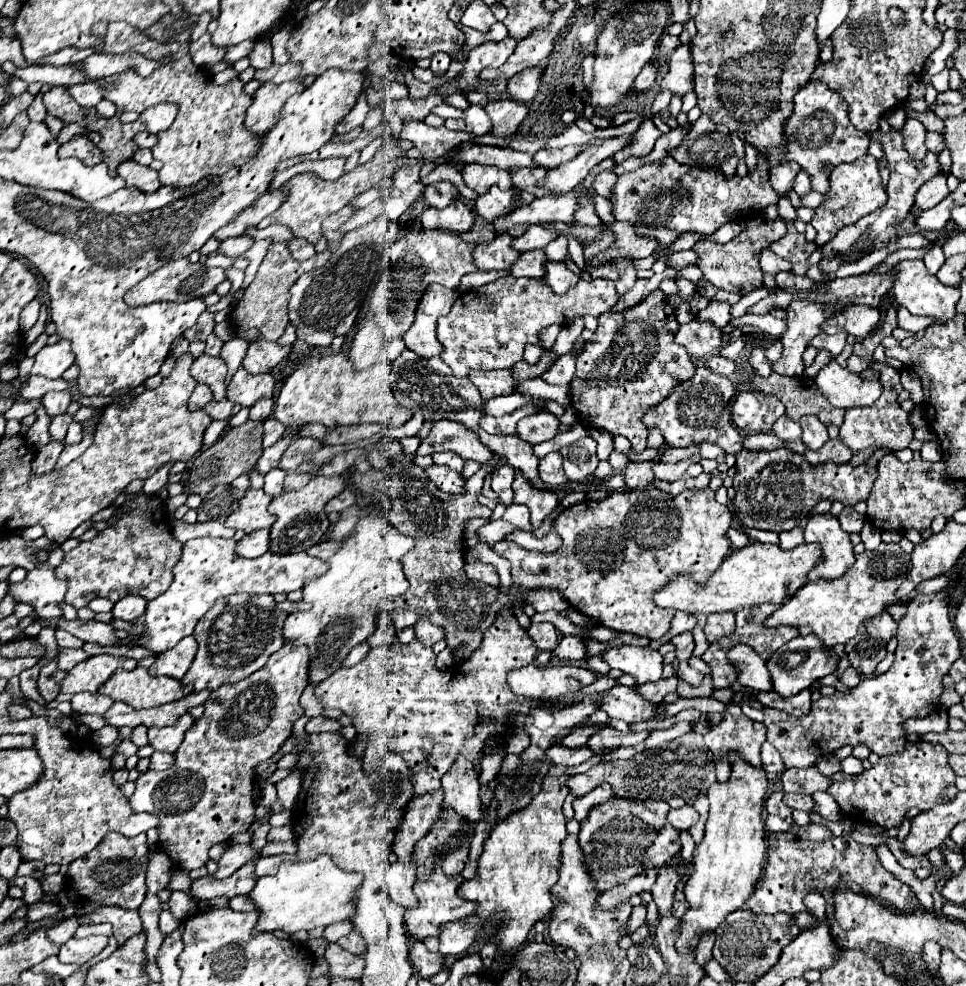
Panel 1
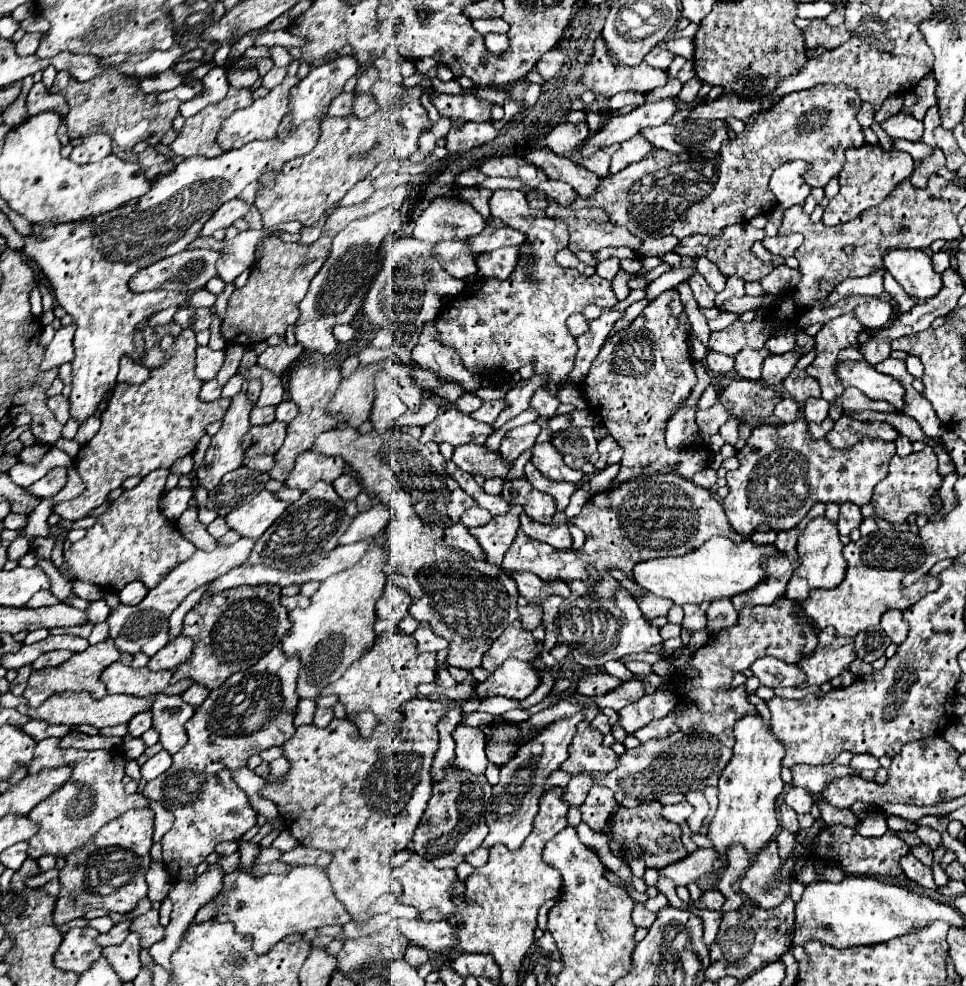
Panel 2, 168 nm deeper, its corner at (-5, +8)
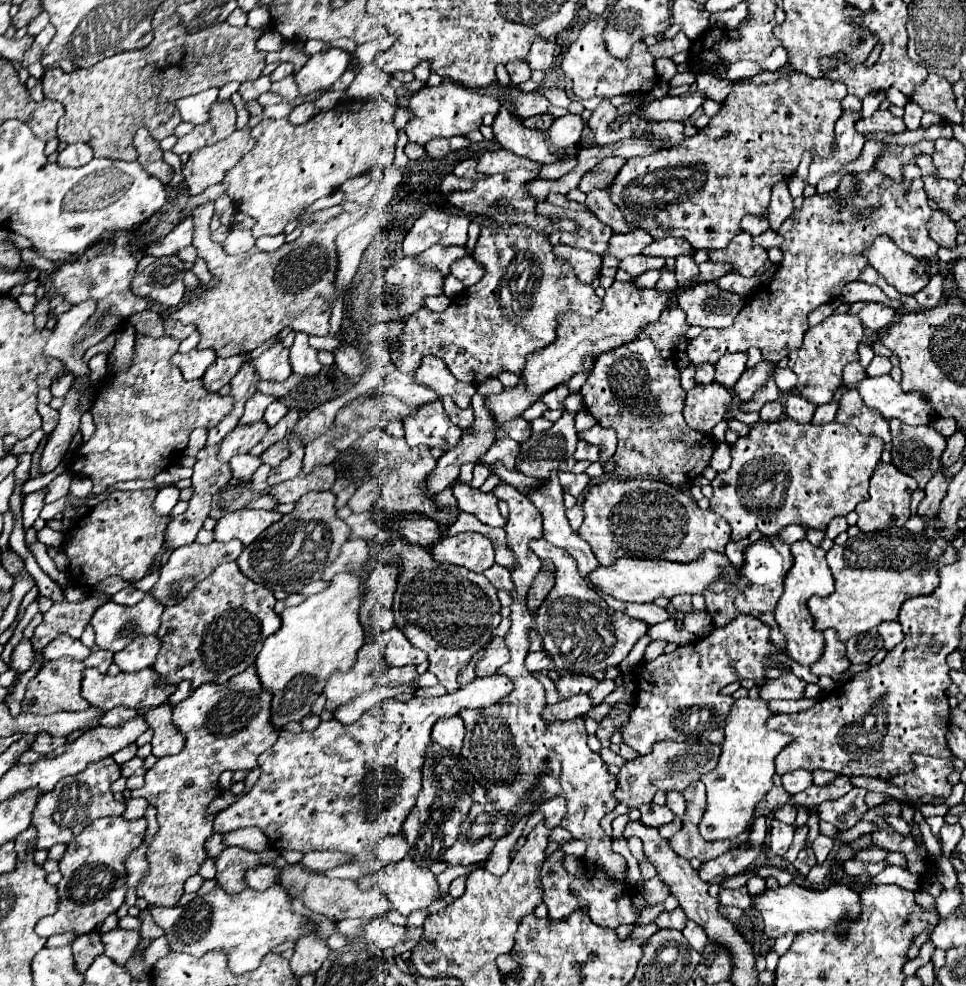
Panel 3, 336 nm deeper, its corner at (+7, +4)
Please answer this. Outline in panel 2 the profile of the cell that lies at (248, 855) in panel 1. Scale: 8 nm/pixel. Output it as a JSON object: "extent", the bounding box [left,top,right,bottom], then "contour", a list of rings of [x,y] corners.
{"extent":[150,864,222,968],"contour":[[[212,864],[210,870],[198,876],[194,884],[176,882],[176,886],[170,888],[168,898],[174,904],[172,920],[166,926],[164,940],[150,948],[150,956],[154,958],[156,964],[170,968],[170,954],[180,946],[182,936],[188,930],[188,924],[194,920],[196,912],[218,894],[220,888],[222,888],[222,870],[218,868],[218,864]]]}

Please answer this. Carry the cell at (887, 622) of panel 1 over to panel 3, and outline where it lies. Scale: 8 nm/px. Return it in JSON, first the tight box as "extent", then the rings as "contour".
{"extent":[878,620,902,650],"contour":[[[892,620],[892,622],[882,622],[882,624],[878,626],[878,634],[882,636],[886,650],[892,650],[896,644],[902,642],[902,626],[900,626],[900,622],[896,622],[896,620]]]}

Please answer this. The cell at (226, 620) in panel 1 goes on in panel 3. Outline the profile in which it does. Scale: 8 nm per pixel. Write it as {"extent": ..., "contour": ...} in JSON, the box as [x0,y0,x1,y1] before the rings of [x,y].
{"extent":[154,562,280,688],"contour":[[[234,562],[220,564],[182,602],[164,608],[158,630],[162,648],[154,662],[160,682],[178,684],[190,680],[198,688],[204,682],[224,684],[244,672],[254,664],[264,640],[280,630],[280,616],[274,612],[274,604],[272,590],[240,574]]]}

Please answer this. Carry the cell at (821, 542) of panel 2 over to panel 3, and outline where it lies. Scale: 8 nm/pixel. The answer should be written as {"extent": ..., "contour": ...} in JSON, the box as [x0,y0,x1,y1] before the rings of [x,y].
{"extent":[776,540,834,666],"contour":[[[798,540],[792,544],[792,556],[794,556],[794,566],[786,574],[784,582],[784,594],[778,600],[776,606],[776,622],[780,632],[786,638],[786,650],[792,660],[798,664],[810,666],[816,662],[824,650],[824,636],[822,632],[814,632],[814,620],[806,608],[806,602],[812,594],[818,596],[828,596],[834,590],[834,578],[832,572],[826,564],[826,552],[820,546],[812,546],[808,540]]]}

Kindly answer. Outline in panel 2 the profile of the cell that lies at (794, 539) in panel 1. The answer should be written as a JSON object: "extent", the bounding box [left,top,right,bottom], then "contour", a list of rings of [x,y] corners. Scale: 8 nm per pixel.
{"extent":[732,526,802,612],"contour":[[[802,526],[794,528],[792,534],[790,534],[790,530],[778,532],[772,546],[776,546],[776,550],[780,550],[780,556],[764,560],[766,578],[764,578],[764,582],[760,582],[760,586],[756,586],[756,590],[748,590],[748,594],[738,594],[736,598],[732,598],[732,604],[736,606],[738,612],[744,606],[772,604],[772,602],[776,602],[776,598],[780,598],[780,594],[786,592],[786,584],[788,584],[792,572],[800,566],[800,558],[796,554],[796,540],[798,540],[800,530],[802,530]]]}

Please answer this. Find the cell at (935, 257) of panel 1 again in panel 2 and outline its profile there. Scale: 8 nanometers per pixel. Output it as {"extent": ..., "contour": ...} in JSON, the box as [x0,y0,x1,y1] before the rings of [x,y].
{"extent":[932,252,950,274],"contour":[[[936,252],[936,254],[932,256],[932,266],[934,266],[934,270],[936,270],[938,274],[942,274],[944,270],[950,268],[950,254],[948,254],[948,252]]]}

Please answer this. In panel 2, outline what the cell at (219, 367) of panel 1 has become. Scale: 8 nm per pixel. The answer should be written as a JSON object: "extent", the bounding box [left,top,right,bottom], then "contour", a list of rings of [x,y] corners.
{"extent":[196,346,224,382],"contour":[[[196,346],[196,378],[202,382],[212,380],[224,362],[224,350],[212,350],[208,346]]]}

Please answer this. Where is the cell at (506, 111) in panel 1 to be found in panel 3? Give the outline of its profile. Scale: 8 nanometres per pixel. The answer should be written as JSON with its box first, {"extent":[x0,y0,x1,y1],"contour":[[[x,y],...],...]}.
{"extent":[508,62,530,84],"contour":[[[514,62],[512,66],[508,66],[508,74],[510,74],[510,80],[512,84],[520,84],[520,82],[526,82],[530,80],[530,70],[528,70],[528,64],[526,62]]]}

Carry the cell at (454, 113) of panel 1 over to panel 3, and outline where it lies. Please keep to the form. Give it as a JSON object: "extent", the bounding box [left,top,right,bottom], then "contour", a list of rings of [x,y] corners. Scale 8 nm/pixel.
{"extent":[406,80,498,146],"contour":[[[442,80],[442,84],[436,88],[424,86],[412,98],[410,108],[414,112],[414,118],[406,124],[406,134],[408,134],[410,142],[424,146],[426,142],[434,140],[434,138],[452,138],[452,136],[462,136],[472,130],[478,130],[482,126],[482,116],[486,112],[490,112],[490,114],[498,112],[498,100],[488,94],[468,90],[456,82]]]}

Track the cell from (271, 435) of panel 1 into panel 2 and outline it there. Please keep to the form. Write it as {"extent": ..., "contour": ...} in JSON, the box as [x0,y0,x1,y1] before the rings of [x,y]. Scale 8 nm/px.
{"extent":[276,400,298,422],"contour":[[[284,400],[276,406],[276,420],[280,422],[290,422],[298,414],[298,408],[294,406],[292,400]]]}

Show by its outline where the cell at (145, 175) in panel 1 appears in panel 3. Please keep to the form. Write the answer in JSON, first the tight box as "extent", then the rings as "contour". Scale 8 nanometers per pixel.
{"extent":[134,128,172,184],"contour":[[[140,128],[134,136],[134,148],[138,152],[140,166],[154,178],[158,178],[162,184],[168,184],[172,180],[172,168],[162,160],[162,150],[156,140],[150,138],[148,130]]]}

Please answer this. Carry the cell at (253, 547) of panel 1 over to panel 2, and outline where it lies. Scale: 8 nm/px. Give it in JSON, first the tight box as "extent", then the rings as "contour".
{"extent":[108,538,256,656],"contour":[[[240,538],[236,544],[232,544],[228,548],[216,548],[212,552],[196,550],[196,554],[192,554],[192,558],[188,558],[188,562],[182,562],[180,566],[176,566],[176,570],[172,570],[172,574],[168,574],[164,578],[164,582],[160,582],[160,586],[152,588],[140,604],[136,604],[136,606],[120,604],[116,610],[110,612],[110,616],[108,616],[110,638],[114,638],[116,646],[122,648],[122,652],[130,652],[130,654],[144,652],[148,656],[154,656],[170,640],[168,618],[178,608],[178,604],[198,586],[214,580],[216,576],[232,570],[234,566],[240,566],[250,556],[250,550],[254,544],[256,544],[256,540],[252,540],[252,538]]]}

